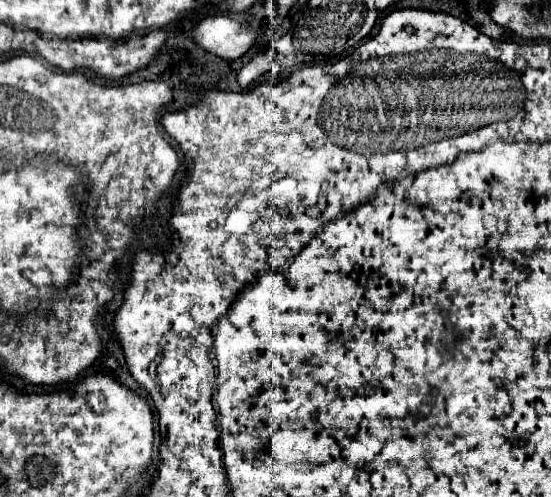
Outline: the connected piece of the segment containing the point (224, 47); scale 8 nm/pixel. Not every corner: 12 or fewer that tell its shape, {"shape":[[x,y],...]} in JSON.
{"shape":[[209,16],[191,30],[203,50],[235,60],[257,32],[229,16]]}

